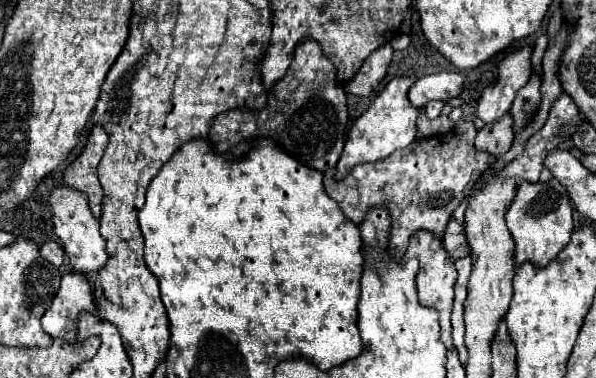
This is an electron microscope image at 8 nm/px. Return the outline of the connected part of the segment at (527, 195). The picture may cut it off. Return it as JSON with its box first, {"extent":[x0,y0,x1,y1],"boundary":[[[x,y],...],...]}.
{"extent":[506,178,574,266],"boundary":[[[556,178],[548,182],[522,182],[506,212],[506,224],[516,242],[516,264],[532,262],[536,266],[546,266],[570,242],[574,228],[570,196]]]}

